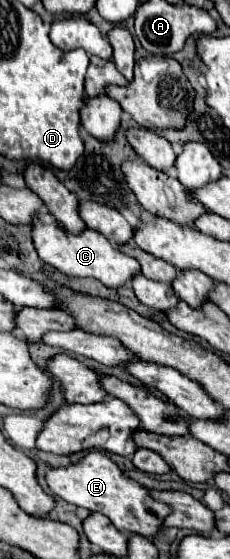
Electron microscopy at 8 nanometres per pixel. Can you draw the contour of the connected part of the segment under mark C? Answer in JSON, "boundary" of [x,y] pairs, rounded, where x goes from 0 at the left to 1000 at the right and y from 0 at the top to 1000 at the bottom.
{"boundary":[[[157,381],[139,392],[139,431],[183,467],[243,478],[252,485],[304,496],[409,496],[470,513],[522,513],[574,499],[574,492],[609,488],[609,474],[565,456],[513,449],[452,420],[400,410],[365,410],[348,417],[296,417],[261,395],[243,395],[217,381]]]}

